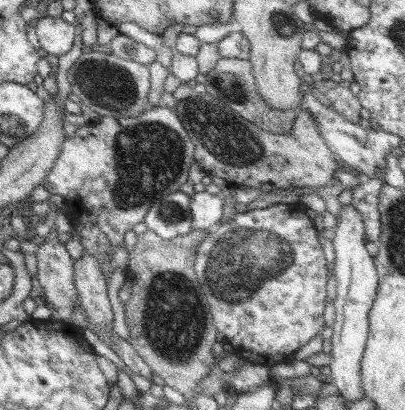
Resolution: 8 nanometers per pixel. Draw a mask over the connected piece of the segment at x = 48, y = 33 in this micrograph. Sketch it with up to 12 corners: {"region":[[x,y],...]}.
{"region":[[41,16],[34,27],[41,49],[60,57],[73,48],[75,29]]}

